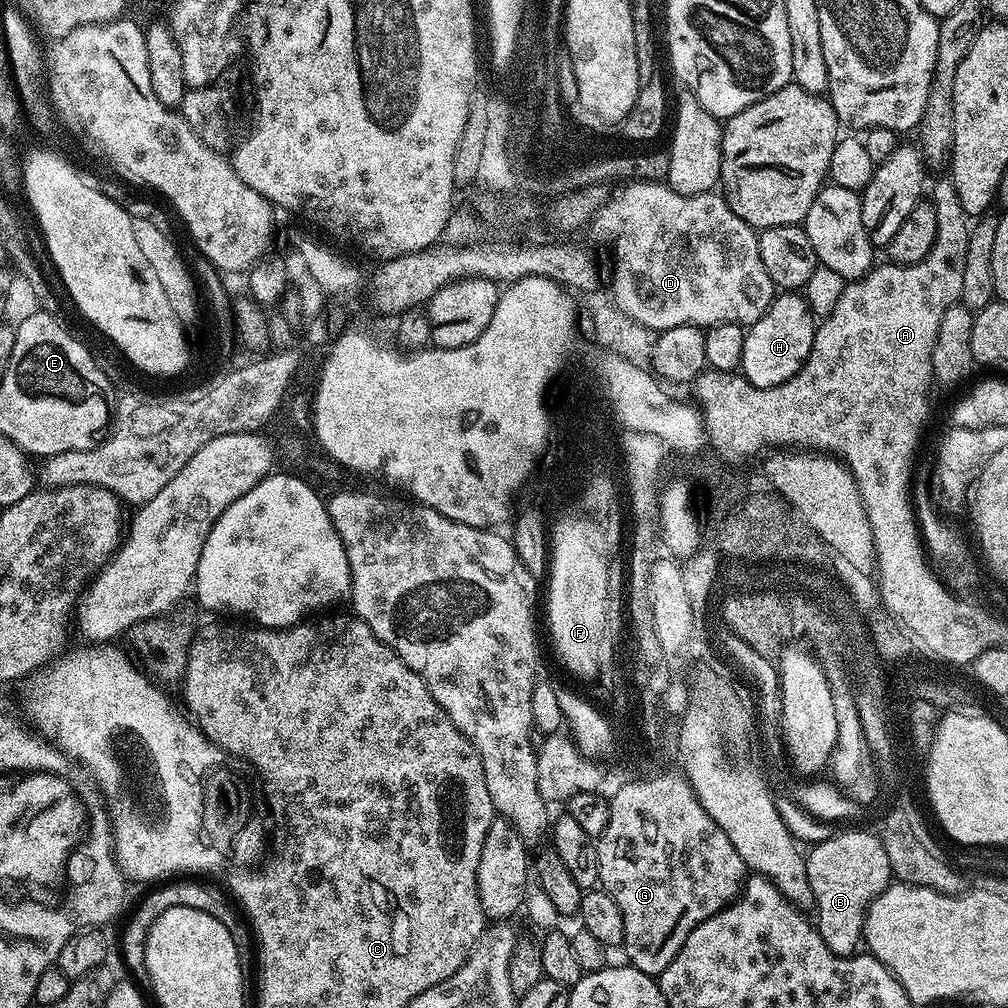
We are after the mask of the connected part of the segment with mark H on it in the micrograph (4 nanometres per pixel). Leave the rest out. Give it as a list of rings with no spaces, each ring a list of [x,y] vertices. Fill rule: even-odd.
[[[784,290],[773,299],[772,305],[758,318],[758,322],[747,325],[744,334],[744,345],[742,346],[742,362],[740,368],[742,374],[754,386],[759,388],[773,388],[798,374],[814,346],[816,329],[818,327],[817,317],[813,316],[808,309],[808,301],[796,290]]]

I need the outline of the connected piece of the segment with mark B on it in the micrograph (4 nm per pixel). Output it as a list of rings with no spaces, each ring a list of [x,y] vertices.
[[[840,832],[821,844],[816,844],[806,852],[806,874],[810,878],[810,890],[814,890],[816,907],[814,909],[814,923],[820,930],[820,936],[839,956],[852,956],[861,947],[864,935],[864,919],[868,908],[893,883],[894,877],[890,858],[886,858],[883,839],[872,832]]]

